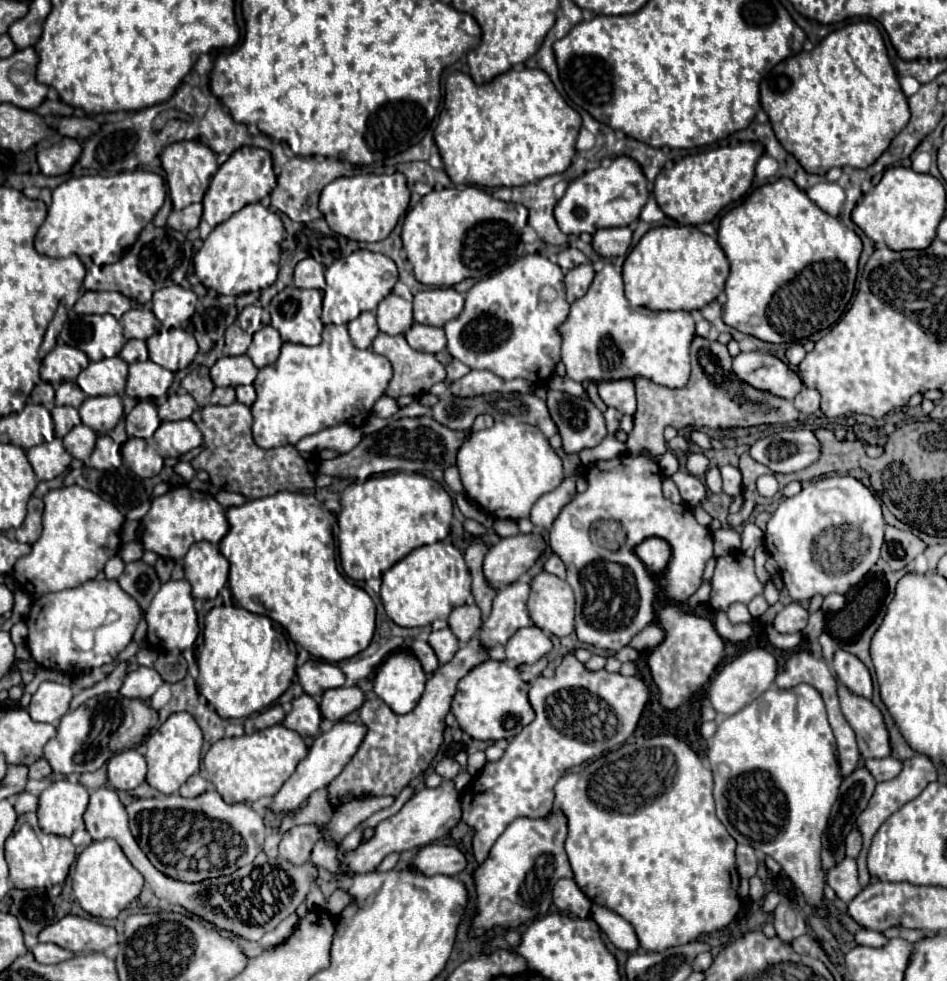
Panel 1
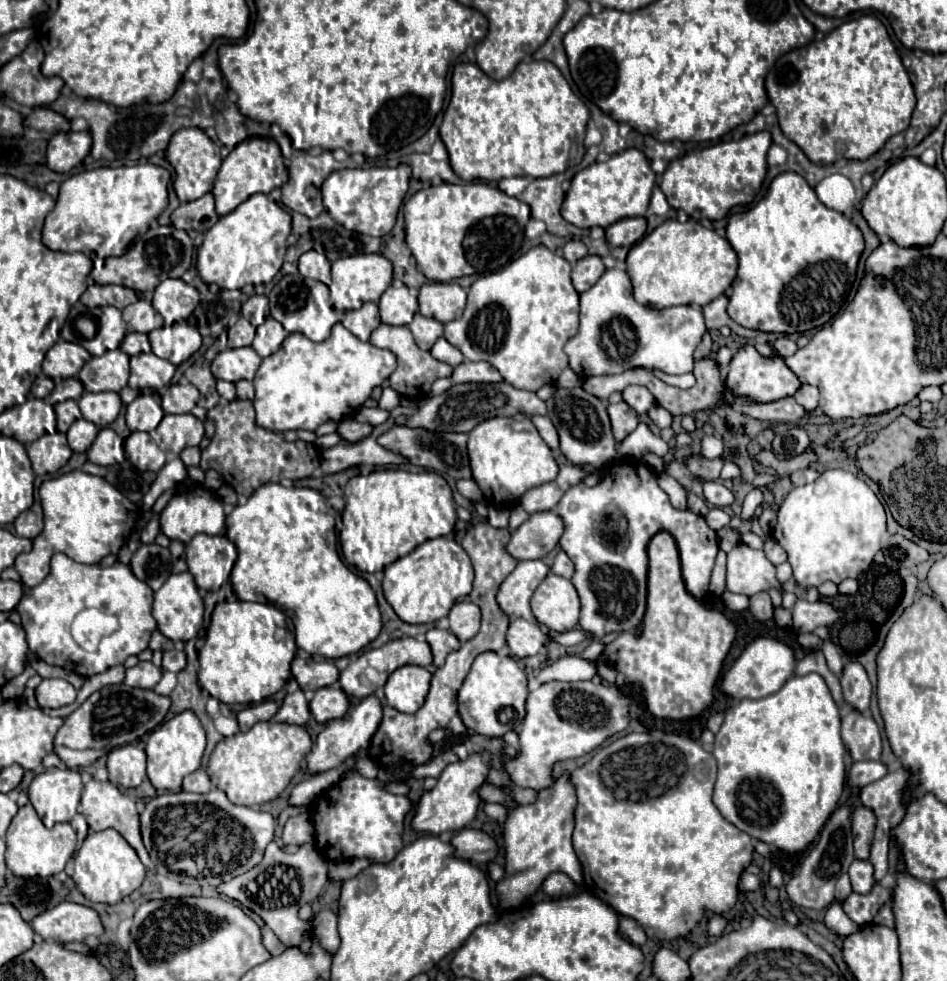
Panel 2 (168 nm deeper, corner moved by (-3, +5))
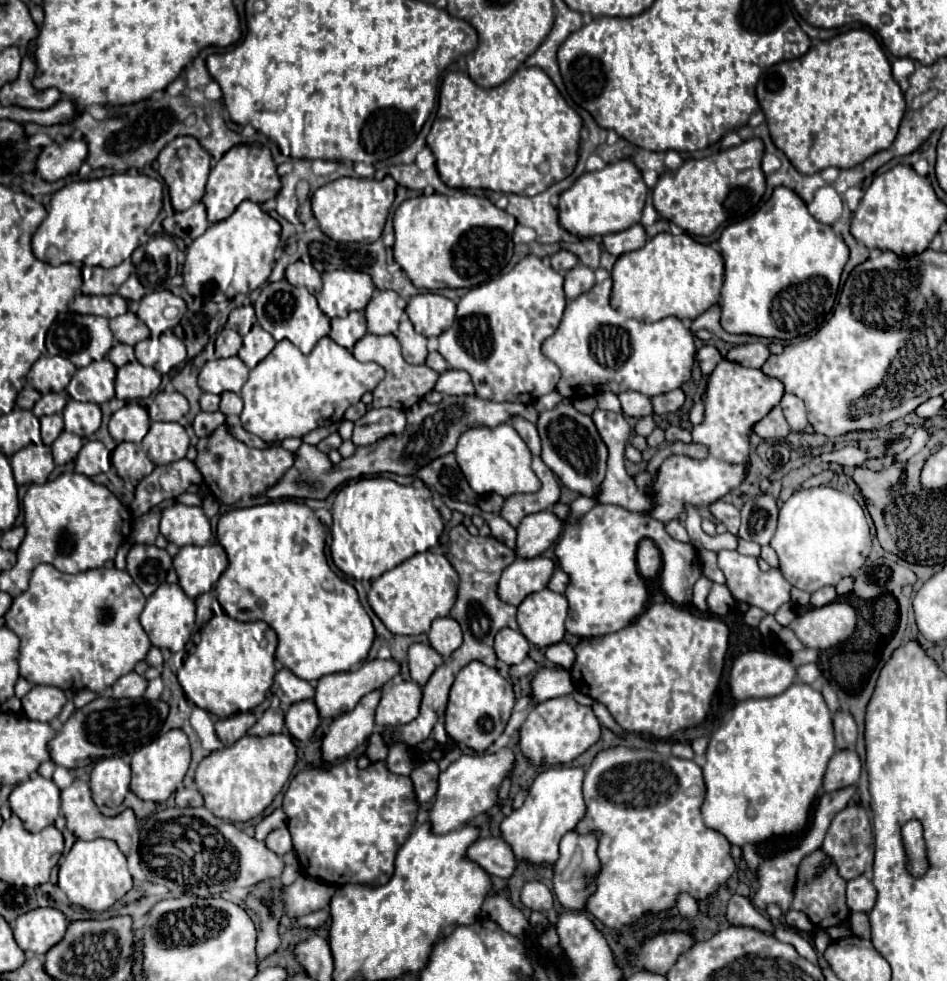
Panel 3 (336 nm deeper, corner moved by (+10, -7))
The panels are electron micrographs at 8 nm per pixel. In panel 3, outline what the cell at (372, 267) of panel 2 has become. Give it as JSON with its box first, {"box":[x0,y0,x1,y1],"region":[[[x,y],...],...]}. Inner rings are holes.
{"box":[318,271,374,317],"region":[[[328,271],[322,275],[324,287],[320,291],[318,305],[328,317],[346,317],[350,311],[364,311],[374,293],[374,281],[362,271]]]}

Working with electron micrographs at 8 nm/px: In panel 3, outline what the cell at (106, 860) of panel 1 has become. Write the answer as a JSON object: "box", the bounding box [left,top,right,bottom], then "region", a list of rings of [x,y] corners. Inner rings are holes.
{"box":[58,839,132,911],"region":[[[108,839],[76,841],[70,853],[60,861],[58,867],[58,887],[68,895],[68,899],[88,911],[106,911],[118,899],[122,899],[132,889],[132,875],[128,873],[126,857]]]}

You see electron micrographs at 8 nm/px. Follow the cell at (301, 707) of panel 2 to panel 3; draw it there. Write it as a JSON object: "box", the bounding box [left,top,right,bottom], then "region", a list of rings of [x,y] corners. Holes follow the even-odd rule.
{"box":[250,709,284,735],"region":[[[268,709],[262,719],[256,721],[256,725],[250,727],[250,735],[272,735],[272,733],[282,733],[284,729],[284,711],[282,709]]]}

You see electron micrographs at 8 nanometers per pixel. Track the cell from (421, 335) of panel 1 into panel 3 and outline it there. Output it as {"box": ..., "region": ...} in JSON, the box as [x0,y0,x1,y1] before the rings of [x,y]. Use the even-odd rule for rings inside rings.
{"box":[396,315,428,365],"region":[[[404,315],[396,333],[396,339],[402,345],[402,355],[408,363],[412,365],[422,365],[426,361],[428,355],[428,339],[420,333],[414,331],[414,327],[410,325],[410,319]]]}

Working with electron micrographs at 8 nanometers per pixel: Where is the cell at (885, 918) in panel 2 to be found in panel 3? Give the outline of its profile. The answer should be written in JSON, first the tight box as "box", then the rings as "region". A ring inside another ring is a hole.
{"box":[850,913,870,939],"region":[[[852,913],[850,915],[850,927],[852,927],[854,935],[864,937],[864,939],[870,937],[870,921],[868,921],[866,913]]]}

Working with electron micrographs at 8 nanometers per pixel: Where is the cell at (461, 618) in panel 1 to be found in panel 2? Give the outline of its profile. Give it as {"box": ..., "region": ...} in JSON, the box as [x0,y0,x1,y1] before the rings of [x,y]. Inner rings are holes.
{"box":[449,601,481,643],"region":[[[461,601],[455,603],[449,611],[449,631],[461,641],[465,643],[467,639],[475,637],[479,631],[479,619],[481,619],[481,611],[475,603],[471,601]]]}

